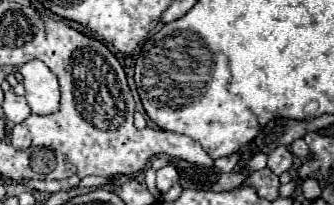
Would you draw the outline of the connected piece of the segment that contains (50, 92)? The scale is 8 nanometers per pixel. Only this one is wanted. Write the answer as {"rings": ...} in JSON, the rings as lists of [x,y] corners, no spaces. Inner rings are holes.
{"rings":[[[30,60],[20,68],[24,76],[26,100],[34,114],[48,116],[60,106],[60,86],[56,74],[40,60]]]}

